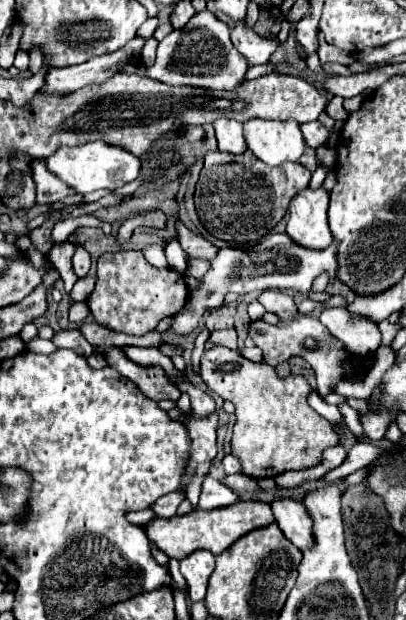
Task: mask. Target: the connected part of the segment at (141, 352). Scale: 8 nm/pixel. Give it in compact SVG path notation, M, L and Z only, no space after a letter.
M127 345L127 347L123 347L123 351L125 351L125 355L127 355L133 363L137 363L137 365L143 365L143 367L159 365L159 367L167 369L167 373L171 373L175 379L181 379L181 377L187 379L187 375L185 375L183 371L177 371L177 369L173 367L171 359L165 357L163 353L159 353L159 349L155 349L155 347L133 347L133 345Z

